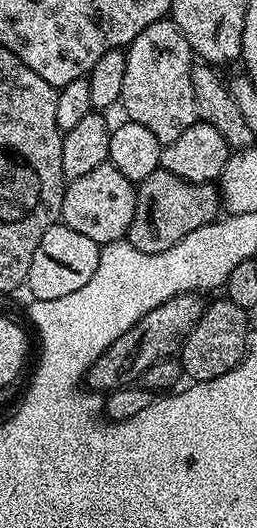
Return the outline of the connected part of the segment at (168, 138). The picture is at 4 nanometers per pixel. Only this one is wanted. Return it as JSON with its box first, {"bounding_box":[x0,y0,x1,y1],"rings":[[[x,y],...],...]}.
{"bounding_box":[120,19,198,146],"rings":[[[163,19],[144,27],[125,50],[124,91],[120,109],[129,120],[148,127],[162,146],[172,143],[198,120],[196,95],[192,95],[192,67],[196,58],[190,52],[188,39],[173,19]]]}

